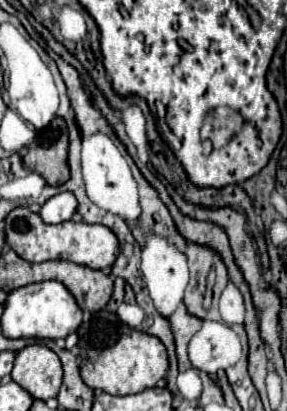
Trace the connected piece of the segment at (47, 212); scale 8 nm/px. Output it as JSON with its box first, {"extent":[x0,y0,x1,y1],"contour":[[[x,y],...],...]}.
{"extent":[41,192,77,224],"contour":[[[59,192],[51,200],[47,200],[41,208],[41,218],[47,224],[59,224],[65,220],[71,220],[77,212],[77,198],[73,198],[71,192]]]}

